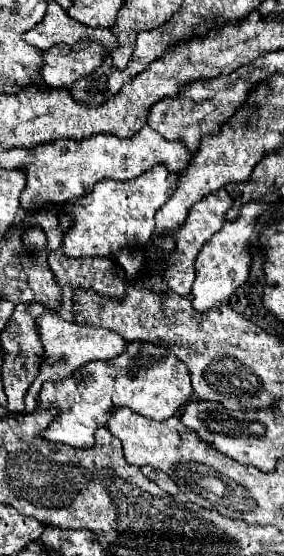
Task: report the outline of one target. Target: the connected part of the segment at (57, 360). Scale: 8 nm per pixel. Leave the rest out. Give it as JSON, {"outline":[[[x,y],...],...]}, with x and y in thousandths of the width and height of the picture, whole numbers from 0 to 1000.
{"outline":[[[194,563],[144,567],[130,574],[130,588],[137,588],[137,603],[144,603],[144,613],[151,613],[151,624],[158,624],[158,642],[151,642],[137,674],[116,685],[116,692],[109,692],[109,700],[102,700],[95,714],[88,714],[88,739],[95,743],[116,743],[116,736],[123,736],[123,710],[137,707],[137,696],[158,685],[229,682],[250,667],[264,667],[264,660],[285,660],[292,653],[335,649],[335,646],[398,646],[398,642],[426,638],[440,631],[440,624],[447,624],[447,613],[419,599],[405,599],[391,592],[335,588],[335,585],[243,581],[243,577],[208,574]]]}

